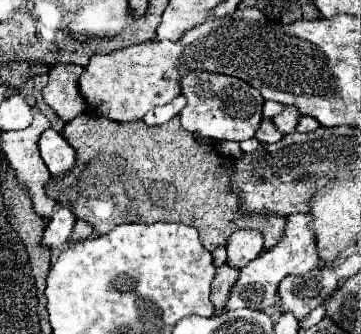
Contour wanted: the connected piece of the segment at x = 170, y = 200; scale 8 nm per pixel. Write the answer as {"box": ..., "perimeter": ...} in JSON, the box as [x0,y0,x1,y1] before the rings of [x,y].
{"box":[47,115,285,251],"perimeter":[[[79,115],[65,123],[63,137],[77,149],[77,165],[65,177],[51,177],[47,183],[47,195],[61,205],[71,207],[77,219],[85,219],[95,231],[109,233],[121,223],[157,223],[177,221],[191,225],[199,231],[201,243],[211,251],[217,245],[225,245],[229,235],[239,229],[257,229],[265,237],[265,249],[273,247],[281,239],[285,217],[279,215],[241,215],[237,211],[239,199],[229,193],[229,177],[233,173],[233,159],[221,157],[211,151],[211,145],[199,143],[193,133],[187,133],[179,125],[179,117],[173,117],[165,125],[149,127],[143,121],[117,123],[101,115]]]}

